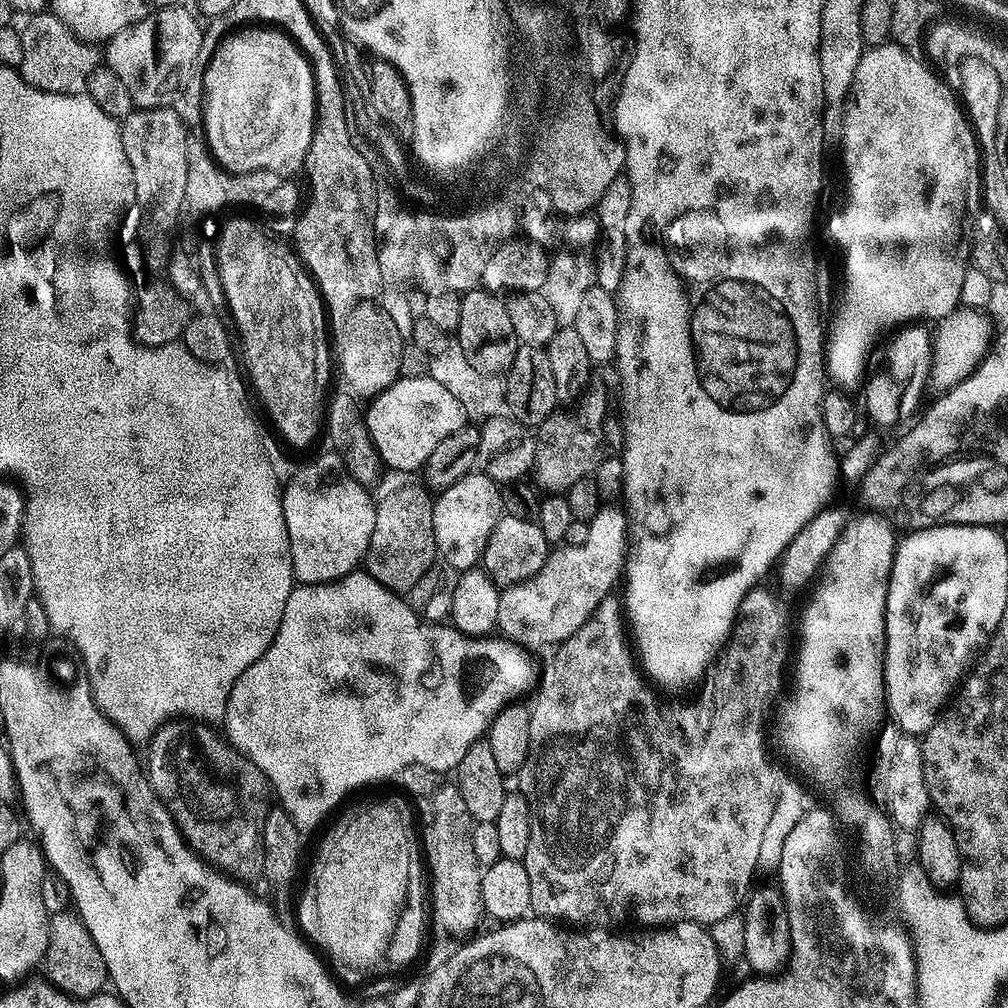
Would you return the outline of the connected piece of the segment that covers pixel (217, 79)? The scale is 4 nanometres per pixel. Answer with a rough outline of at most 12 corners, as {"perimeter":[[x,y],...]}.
{"perimeter":[[250,26],[204,72],[221,169],[290,178],[315,124],[312,65]]}

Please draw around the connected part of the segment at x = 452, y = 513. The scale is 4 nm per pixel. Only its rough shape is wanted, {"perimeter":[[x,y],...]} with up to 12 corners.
{"perimeter":[[467,472],[432,501],[439,559],[483,561],[504,510],[500,485]]}

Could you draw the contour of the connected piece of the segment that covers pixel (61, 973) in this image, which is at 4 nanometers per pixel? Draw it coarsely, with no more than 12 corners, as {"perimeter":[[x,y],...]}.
{"perimeter":[[51,917],[42,968],[78,1000],[101,995],[108,967],[80,917]]}

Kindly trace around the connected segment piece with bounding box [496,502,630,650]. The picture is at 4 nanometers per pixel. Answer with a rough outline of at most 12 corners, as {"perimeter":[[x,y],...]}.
{"perimeter":[[605,503],[582,546],[498,598],[499,635],[558,646],[626,572],[630,516]]}

